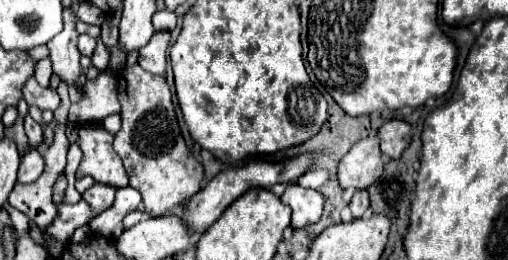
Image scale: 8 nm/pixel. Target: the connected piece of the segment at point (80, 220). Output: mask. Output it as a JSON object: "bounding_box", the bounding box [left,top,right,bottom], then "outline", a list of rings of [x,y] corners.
{"bounding_box":[46,200,92,244],"outline":[[[80,200],[76,204],[60,204],[56,220],[52,220],[52,228],[48,228],[46,234],[60,240],[62,244],[66,244],[66,242],[70,242],[74,230],[88,224],[90,218],[92,218],[92,210],[88,208],[88,204],[84,200]]]}

